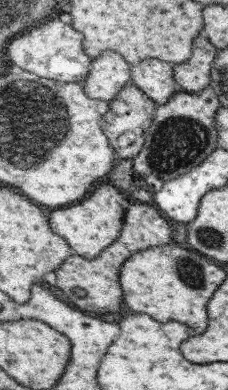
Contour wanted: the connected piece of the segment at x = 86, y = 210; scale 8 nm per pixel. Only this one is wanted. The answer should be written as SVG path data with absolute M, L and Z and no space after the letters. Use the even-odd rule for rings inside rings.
M110 182L96 185L91 192L82 202L53 210L49 217L51 231L64 238L75 255L88 260L98 258L116 240L124 224L125 211L131 206L127 198Z

